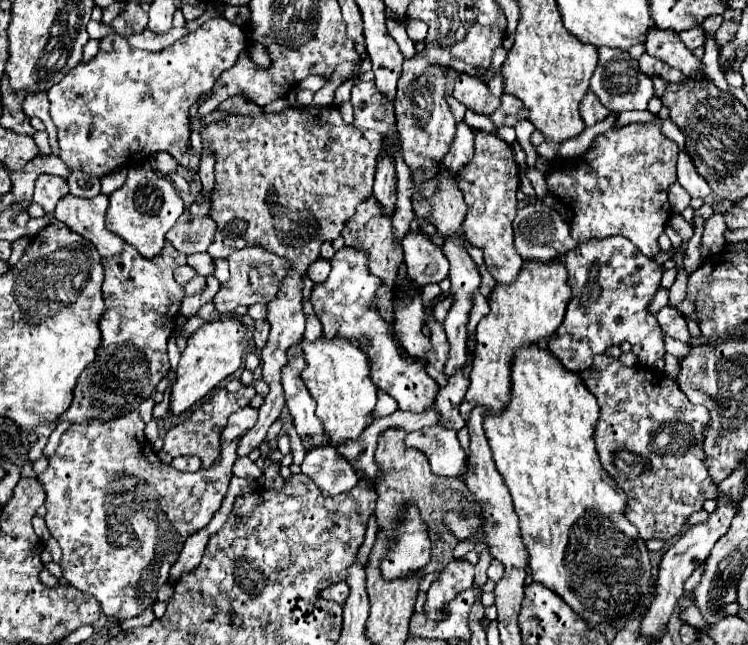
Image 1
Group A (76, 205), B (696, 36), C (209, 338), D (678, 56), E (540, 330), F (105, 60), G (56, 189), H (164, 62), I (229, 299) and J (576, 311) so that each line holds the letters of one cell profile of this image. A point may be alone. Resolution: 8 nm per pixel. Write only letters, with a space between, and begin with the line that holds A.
A
B
C
D
E
F H
G
I
J

